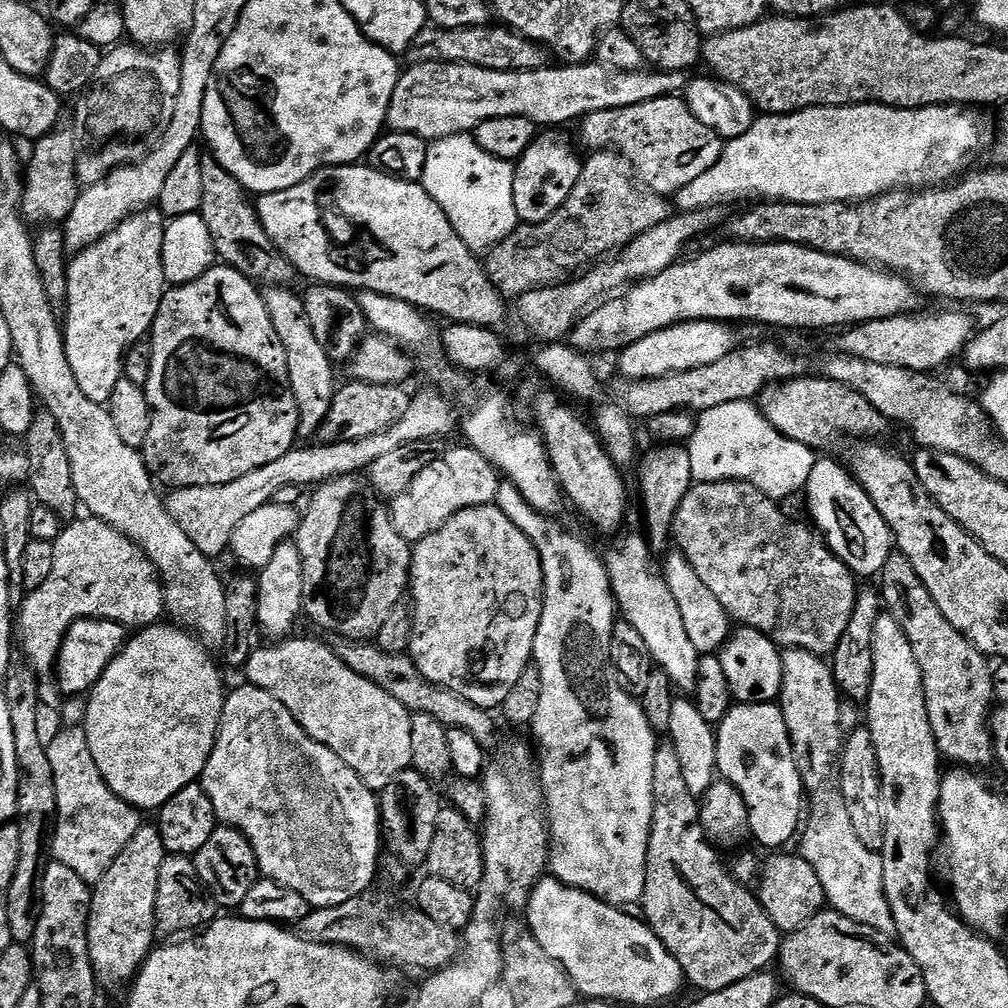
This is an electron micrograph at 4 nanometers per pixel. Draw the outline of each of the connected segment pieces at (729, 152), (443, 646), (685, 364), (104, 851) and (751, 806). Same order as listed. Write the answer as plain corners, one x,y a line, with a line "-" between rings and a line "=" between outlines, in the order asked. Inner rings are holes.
865,102
862,104
850,104
847,106
821,106
818,108
801,108
798,112
789,112
782,116
771,114
761,115
752,121
750,130
738,138
727,141
724,146
724,153
720,160
706,170
706,174
694,178
682,191
677,192
674,197
674,204
681,212
693,212
699,208
710,208
713,206
727,205
727,200
748,200
754,196
761,201
785,200
786,202
798,202
799,204
829,204
830,202
859,202
870,200
873,196
878,196
893,190
903,189
905,186
922,186
932,174
938,176
952,176
959,168
964,168
968,160
972,160
980,152
980,147
984,144
984,124
975,116
975,111
965,110
960,106
933,106
930,108
892,108
889,104
878,104
875,102
=
491,503
462,510
458,514
454,514
454,518
450,518
450,522
446,522
446,526
442,526
442,530
415,541
412,549
412,575
410,577
410,600
412,596
412,604
416,607
416,617
411,617
410,620
412,625
410,655
413,662
431,684
448,688
462,698
474,702
478,707
489,710
499,709
503,705
506,694
510,694
510,690
514,690
514,682
518,682
518,678
522,678
522,674
533,663
534,638
538,634
544,605
544,567
533,537
527,536
502,509
496,507
495,503
-
464,648
480,648
480,652
492,652
492,672
464,672
=
687,320
684,324
671,324
668,328
658,330
646,338
632,341
627,348
623,349
619,353
620,372
624,376
628,376
629,381
657,380
675,372
694,370
698,366
710,366
710,362
719,362
738,346
735,334
728,328
731,327
727,323
718,320
=
68,726
46,747
57,790
55,815
60,820
50,840
51,859
57,864
70,866
89,886
94,886
110,870
114,858
132,841
142,823
141,813
128,804
102,778
90,754
90,742
83,727
-
56,832
56,837
55,836
=
775,703
771,704
736,704
735,706
729,707
728,711
724,713
723,720
719,721
718,727
715,729
716,733
716,766
719,775
723,779
727,780
728,783
733,784
742,794
742,798
746,802
748,807
748,817
750,818
750,826
752,827
751,839
757,840
764,848
772,848
768,850
780,850
783,844
788,844
797,839
798,833
802,828
802,817
806,812
806,804
804,808
804,780
800,777
800,764
796,761
796,752
794,747
794,741
790,731
790,726
784,720
784,713

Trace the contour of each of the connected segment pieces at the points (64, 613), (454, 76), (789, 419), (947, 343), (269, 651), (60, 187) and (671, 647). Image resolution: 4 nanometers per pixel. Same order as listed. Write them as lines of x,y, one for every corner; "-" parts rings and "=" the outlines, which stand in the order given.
76,518
71,521
72,524
63,529
61,534
54,541
54,570
50,570
50,578
46,578
46,582
42,582
42,586
31,589
25,595
24,603
18,608
18,644
23,648
29,663
35,669
37,673
43,674
43,672
51,673
55,669
61,655
64,646
64,635
70,630
70,626
74,622
79,620
112,620
116,624
123,624
132,630
139,630
141,628
147,628
150,624
155,624
165,615
165,597
158,594
152,589
152,578
154,580
154,567
151,561
148,560
147,555
137,546
134,541
128,536
124,536
118,530
112,528
106,523
106,521
97,520
95,518
87,518
88,520
80,520
=
585,62
582,64
564,64
563,66
549,66
547,68
539,68
533,72
499,72
498,70
490,70
489,68
479,68
473,64
417,64
411,65
412,69
405,71
394,90
394,98
390,102
390,110
388,111
387,127
393,132
405,132
406,134
414,134
415,136
423,136
432,140
441,140
447,136
462,136
465,134
475,133
476,128
482,122
486,122
490,118
506,118
507,116
521,116
522,118
530,118
538,126
556,126
552,124
568,124
579,121
581,118
589,116
591,112
598,110
614,110
615,108
625,108
626,106
634,106
641,104
647,100
654,98
662,98
663,96
674,96
683,93
686,88
686,76
682,72
662,72
659,70
641,70
635,72
620,71
618,69
609,68
605,64
597,62
=
801,374
794,380
783,381
763,392
758,397
759,407
764,416
778,431
786,438
794,442
802,442
806,447
813,450
828,448
835,440
840,440
843,436
856,436
852,438
880,438
887,428
890,428
889,421
878,409
867,402
862,394
850,390
850,386
842,386
842,382
834,382
819,375
807,376
=
922,312
855,325
849,336
841,338
839,351
866,362
878,362
878,366
898,366
912,372
936,374
943,364
963,353
978,325
964,312
940,312
937,316
=
284,638
269,648
249,651
247,683
266,690
304,727
306,734
322,742
373,790
383,790
398,774
412,767
410,722
412,713
380,684
350,670
339,655
316,640
=
63,128
48,133
42,139
35,141
34,152
30,162
26,164
25,185
21,212
25,220
32,226
47,226
63,223
80,193
77,162
79,160
78,140
73,134
=
643,535
623,536
602,556
608,581
612,583
612,595
618,605
619,615
626,622
630,622
632,631
640,635
642,642
646,642
653,665
664,671
679,691
681,688
688,694
695,693
702,654
686,635
682,613
678,611
678,602
674,602
674,594
670,594
670,586
664,581
657,565
656,568
652,565
654,552
649,541

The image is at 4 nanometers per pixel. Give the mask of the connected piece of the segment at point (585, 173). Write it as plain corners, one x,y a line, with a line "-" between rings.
596,150
589,156
592,157
583,161
580,177
570,198
566,198
566,202
554,215
546,218
546,222
521,223
503,242
487,253
488,277
496,283
505,298
519,298
535,288
562,284
565,280
575,277
581,270
619,253
631,240
646,234
648,230
666,222
674,215
673,205
665,197
642,190
641,185
630,175
628,161
619,152

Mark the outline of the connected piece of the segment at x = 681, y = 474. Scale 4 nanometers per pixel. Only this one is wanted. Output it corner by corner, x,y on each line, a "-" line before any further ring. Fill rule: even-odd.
660,444
643,453
639,461
640,496
644,499
644,520
648,523
647,539
653,549
667,549
674,532
678,506
694,483
694,457
684,444
-
644,460
644,461
643,461

